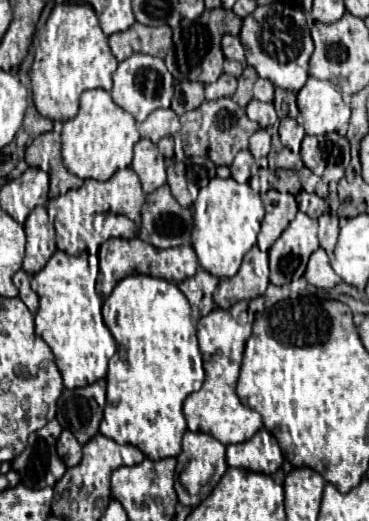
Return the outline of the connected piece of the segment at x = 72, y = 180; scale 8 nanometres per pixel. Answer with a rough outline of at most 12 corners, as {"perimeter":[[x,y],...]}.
{"perimeter":[[41,134],[26,148],[28,166],[50,178],[49,198],[78,188],[61,157],[61,135]]}

